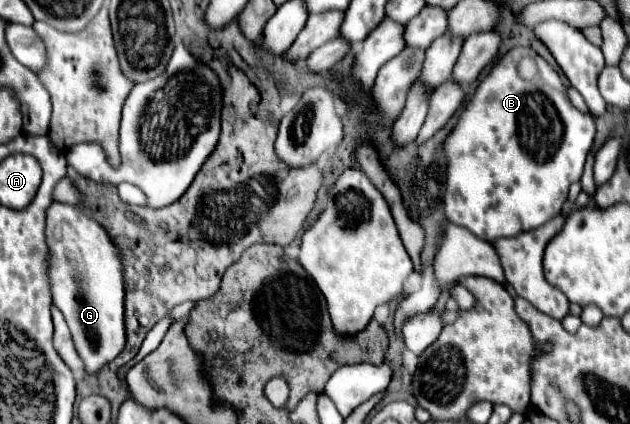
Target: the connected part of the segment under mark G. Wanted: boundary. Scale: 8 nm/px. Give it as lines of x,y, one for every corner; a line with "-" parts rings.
51,203
47,209
47,245
51,251
51,293
53,303
65,315
71,329
75,349
85,363
87,375
97,375
107,363
111,363
125,349
125,269
121,263
119,249
107,235
107,231
87,217
81,209
77,211
67,203

